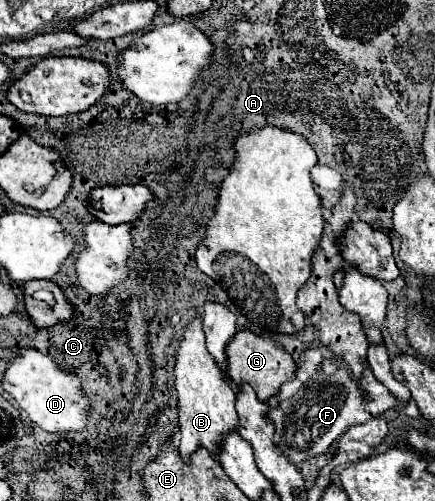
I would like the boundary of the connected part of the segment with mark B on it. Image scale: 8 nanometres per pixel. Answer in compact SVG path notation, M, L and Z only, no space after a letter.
M196 315L188 321L188 327L184 329L184 335L176 347L176 365L174 365L174 387L178 393L178 423L180 423L180 453L188 461L190 453L198 445L206 447L216 455L218 443L224 433L236 431L238 415L234 409L236 393L222 375L220 365L206 353L204 345L204 329L202 319Z

